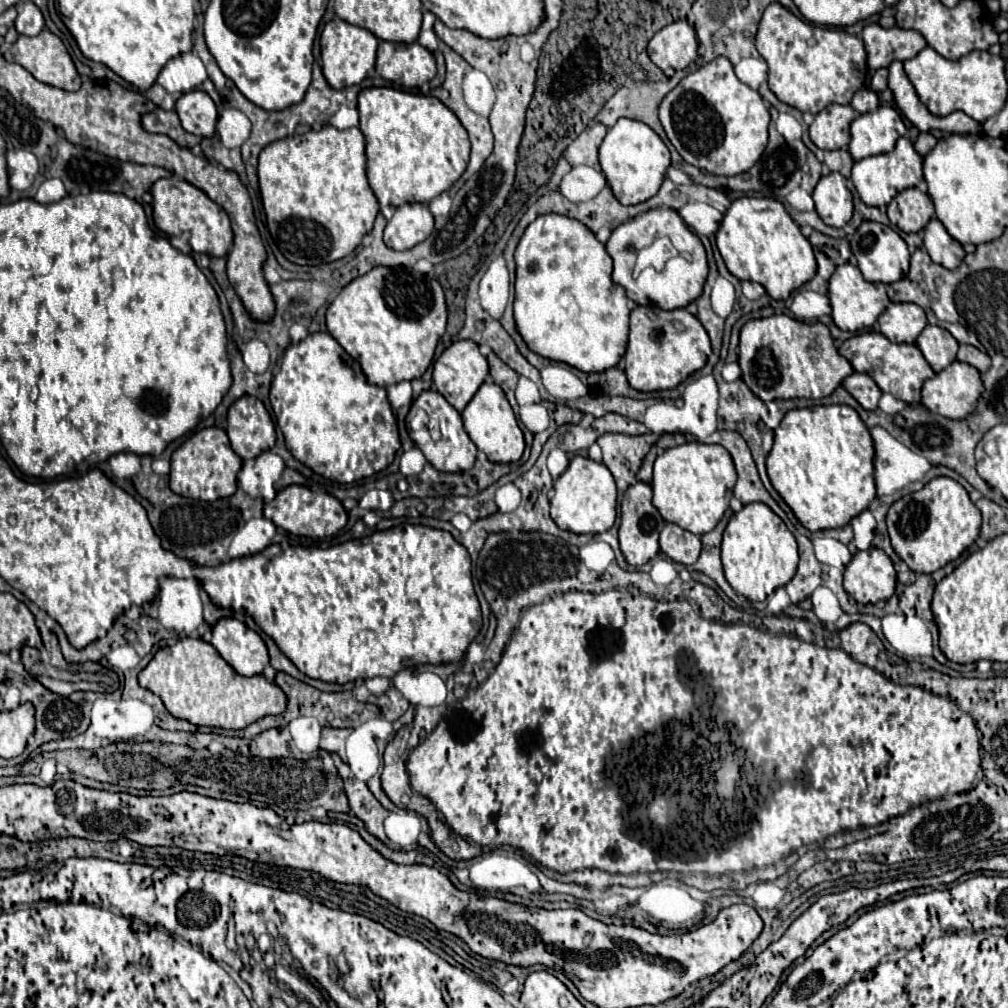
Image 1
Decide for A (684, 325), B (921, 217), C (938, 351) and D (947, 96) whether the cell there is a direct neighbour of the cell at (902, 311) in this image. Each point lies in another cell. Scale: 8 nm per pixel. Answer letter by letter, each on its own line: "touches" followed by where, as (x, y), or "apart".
A: apart
B: apart
C: touches (920, 333)
D: apart

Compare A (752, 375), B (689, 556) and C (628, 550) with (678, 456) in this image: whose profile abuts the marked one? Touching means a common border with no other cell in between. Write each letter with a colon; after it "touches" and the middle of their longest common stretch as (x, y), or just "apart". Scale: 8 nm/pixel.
A: apart
B: touches (683, 528)
C: touches (654, 505)

